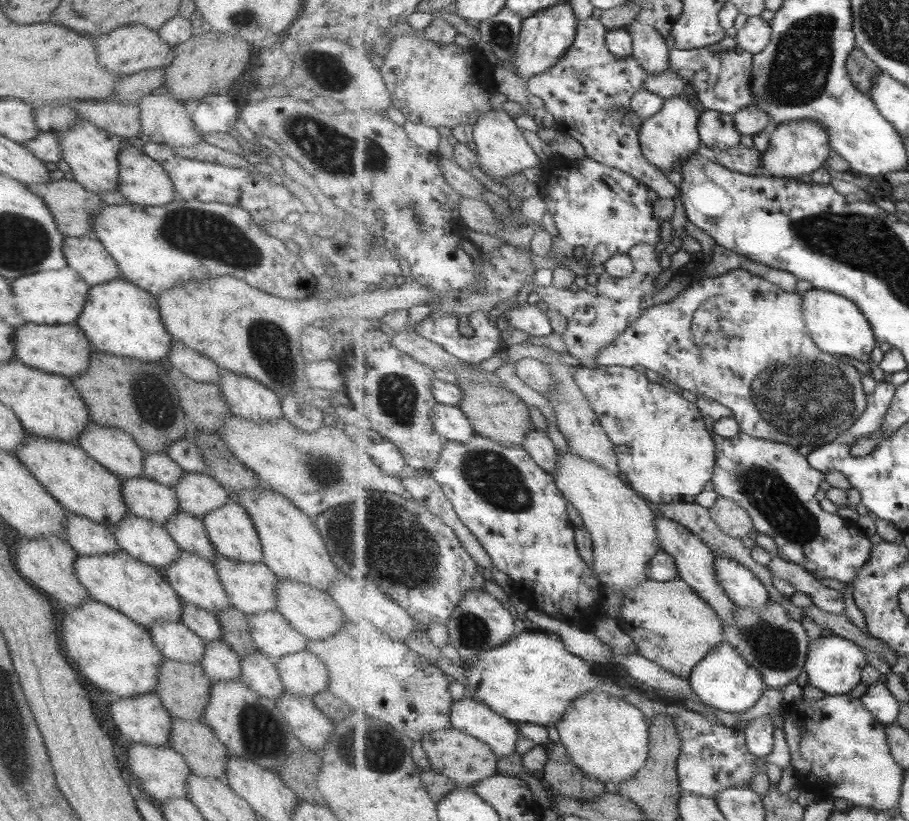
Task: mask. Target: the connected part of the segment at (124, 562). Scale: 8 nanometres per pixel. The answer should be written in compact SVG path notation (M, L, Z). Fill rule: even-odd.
M121 550L99 556L77 554L73 570L77 581L83 585L83 589L87 589L89 598L118 610L146 629L153 622L181 622L181 598L161 578L158 568L136 560Z

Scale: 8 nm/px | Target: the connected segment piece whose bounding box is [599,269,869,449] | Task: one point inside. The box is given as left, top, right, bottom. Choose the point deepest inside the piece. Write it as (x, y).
(750, 350)

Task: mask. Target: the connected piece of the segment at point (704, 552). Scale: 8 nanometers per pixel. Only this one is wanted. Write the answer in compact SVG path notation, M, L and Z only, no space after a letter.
M660 513L656 515L656 526L658 527L659 539L664 551L675 558L680 579L687 582L701 598L706 599L714 607L722 622L731 626L733 620L735 620L735 602L727 595L725 588L719 583L718 575L715 571L717 557L714 555L714 551L689 528L665 518Z

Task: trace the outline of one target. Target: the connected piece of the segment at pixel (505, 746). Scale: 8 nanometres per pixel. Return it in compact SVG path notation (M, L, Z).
M475 697L453 702L451 724L453 728L489 744L499 758L511 756L519 742L520 732L512 721Z

